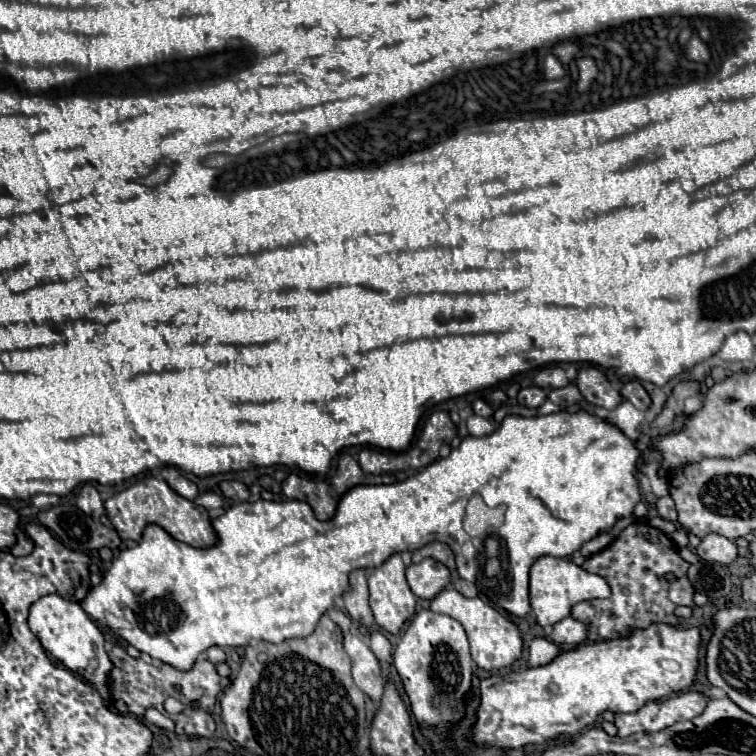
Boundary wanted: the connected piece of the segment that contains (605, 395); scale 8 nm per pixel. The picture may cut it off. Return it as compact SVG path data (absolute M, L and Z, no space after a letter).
M595 366L581 368L575 382L577 382L583 398L595 406L603 406L603 408L611 410L621 402L621 394L611 388L605 374Z

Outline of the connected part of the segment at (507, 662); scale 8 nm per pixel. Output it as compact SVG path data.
M445 588L441 594L437 594L431 600L431 610L437 614L445 614L455 618L467 632L469 644L471 644L471 656L475 664L483 670L499 670L511 666L515 660L521 658L523 652L523 638L519 628L499 610L483 602L481 598L465 598L455 588Z

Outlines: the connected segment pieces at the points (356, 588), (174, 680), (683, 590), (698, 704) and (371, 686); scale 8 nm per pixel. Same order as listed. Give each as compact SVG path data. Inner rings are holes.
M355 570L351 572L351 592L343 594L345 608L349 616L363 624L363 626L373 626L373 614L369 608L369 588L367 588L367 574L365 570Z
M113 646L109 650L109 660L113 664L109 676L107 676L107 686L111 692L111 700L115 704L115 708L121 714L133 714L133 716L143 716L143 712L153 706L159 712L167 714L169 718L177 718L177 714L169 714L163 708L163 702L173 696L179 702L185 704L185 712L183 712L183 720L185 726L177 726L177 734L187 734L187 736L207 736L211 738L215 732L215 720L211 718L211 710L213 704L217 700L217 694L229 684L229 678L223 678L217 674L217 668L207 660L207 658L197 658L197 662L193 664L191 670L177 670L175 666L163 664L163 670L143 662L141 658L131 658L125 648L121 646Z
M643 522L627 526L611 546L589 556L583 562L583 570L605 578L605 582L611 588L609 598L585 600L575 604L571 610L573 618L589 624L589 640L593 642L625 636L631 628L645 628L651 622L681 624L683 620L675 616L675 608L679 604L695 606L693 604L695 590L687 578L689 564L679 556L677 546L667 534ZM665 572L673 572L677 580L673 584L659 580L659 576Z
M681 692L667 702L649 702L637 712L615 714L615 726L619 728L617 736L629 736L637 732L661 732L675 722L699 716L705 706L707 696L697 692Z
M345 634L343 648L351 658L351 672L355 684L373 700L379 700L383 694L383 678L381 678L379 662L371 652L371 648L355 634Z

